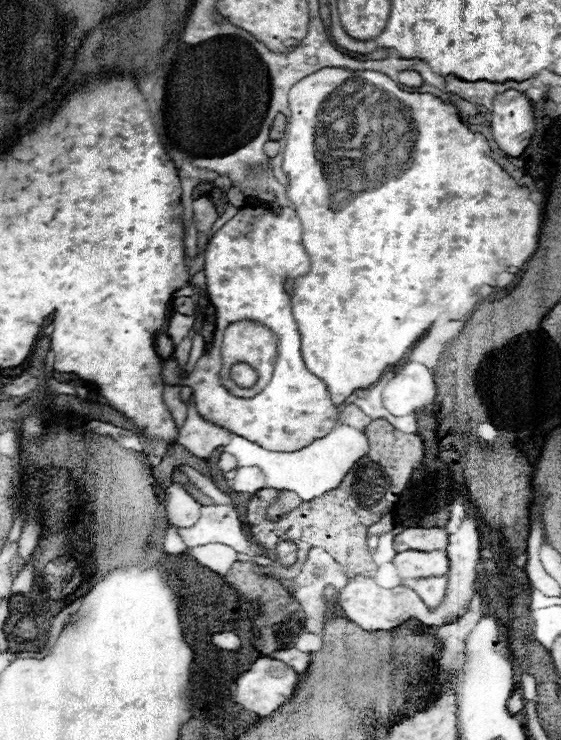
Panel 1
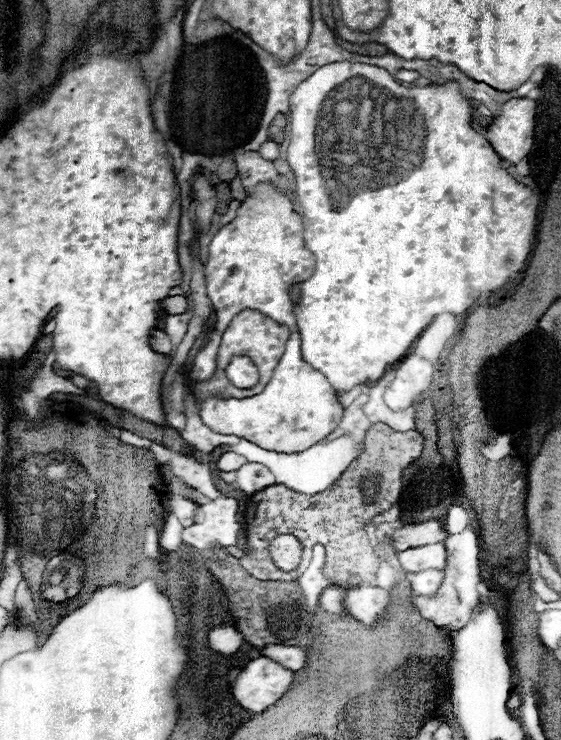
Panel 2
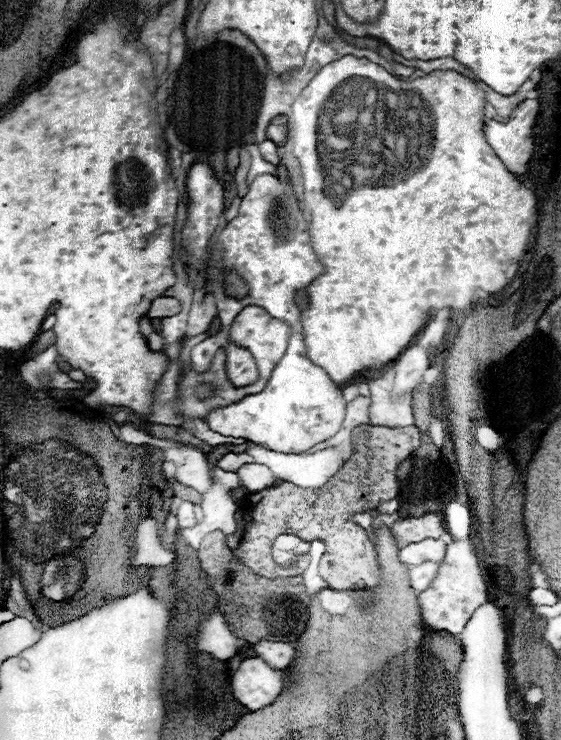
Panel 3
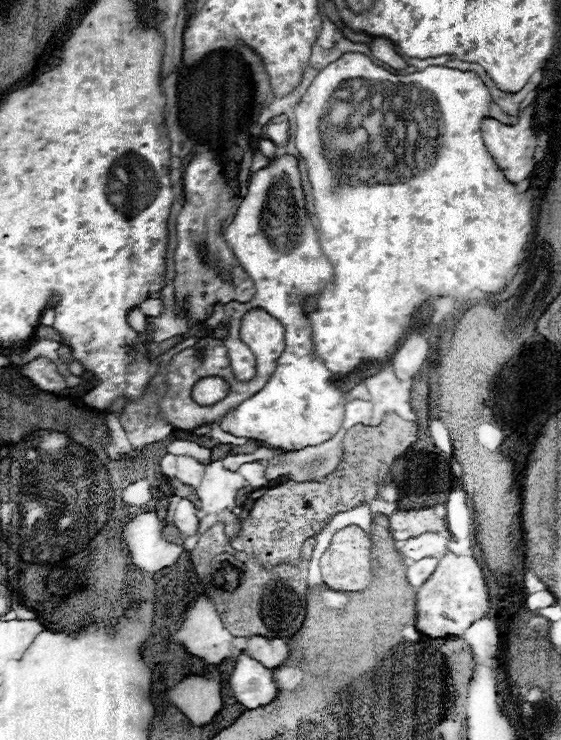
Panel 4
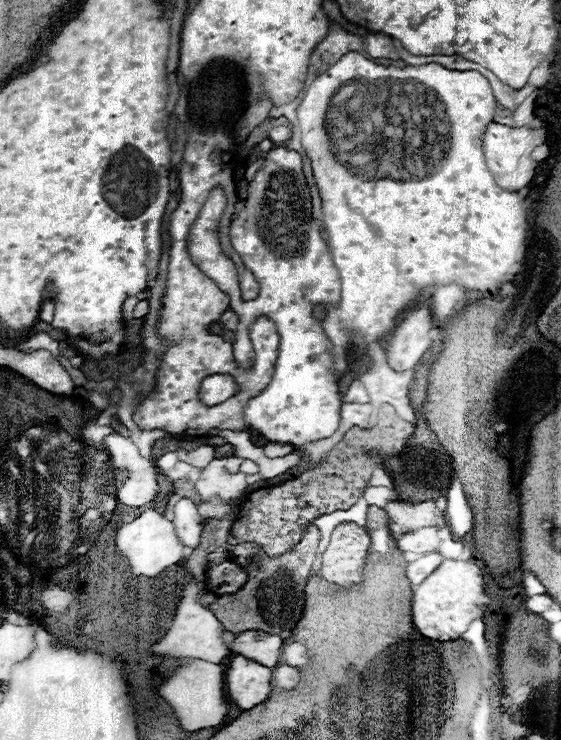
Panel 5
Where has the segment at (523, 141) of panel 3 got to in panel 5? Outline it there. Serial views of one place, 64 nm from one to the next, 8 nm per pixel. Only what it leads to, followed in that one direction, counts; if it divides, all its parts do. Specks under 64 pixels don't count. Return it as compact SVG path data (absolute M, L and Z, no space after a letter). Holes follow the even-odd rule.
M490 122L486 126L486 132L484 132L486 162L502 188L520 190L532 180L536 166L538 166L538 162L534 162L530 158L534 148L536 148L536 144L532 140L532 128L510 128L510 126L504 126L498 122Z

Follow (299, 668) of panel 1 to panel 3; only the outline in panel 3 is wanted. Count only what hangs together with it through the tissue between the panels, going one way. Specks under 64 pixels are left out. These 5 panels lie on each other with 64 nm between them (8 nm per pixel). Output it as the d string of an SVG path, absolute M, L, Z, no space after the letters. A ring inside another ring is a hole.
M260 640L258 644L254 644L254 652L256 652L256 656L264 658L268 664L272 664L274 668L280 668L280 670L290 668L296 658L296 650L286 642Z

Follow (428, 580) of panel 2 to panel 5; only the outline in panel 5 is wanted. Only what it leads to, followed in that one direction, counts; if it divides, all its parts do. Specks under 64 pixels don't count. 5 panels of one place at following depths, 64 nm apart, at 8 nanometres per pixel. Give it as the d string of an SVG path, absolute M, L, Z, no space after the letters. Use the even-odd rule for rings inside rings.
M420 556L418 560L408 562L408 566L406 566L406 576L408 576L408 580L410 580L412 586L418 586L418 584L422 584L438 566L440 566L440 560L438 560L438 558L434 558L434 556Z

